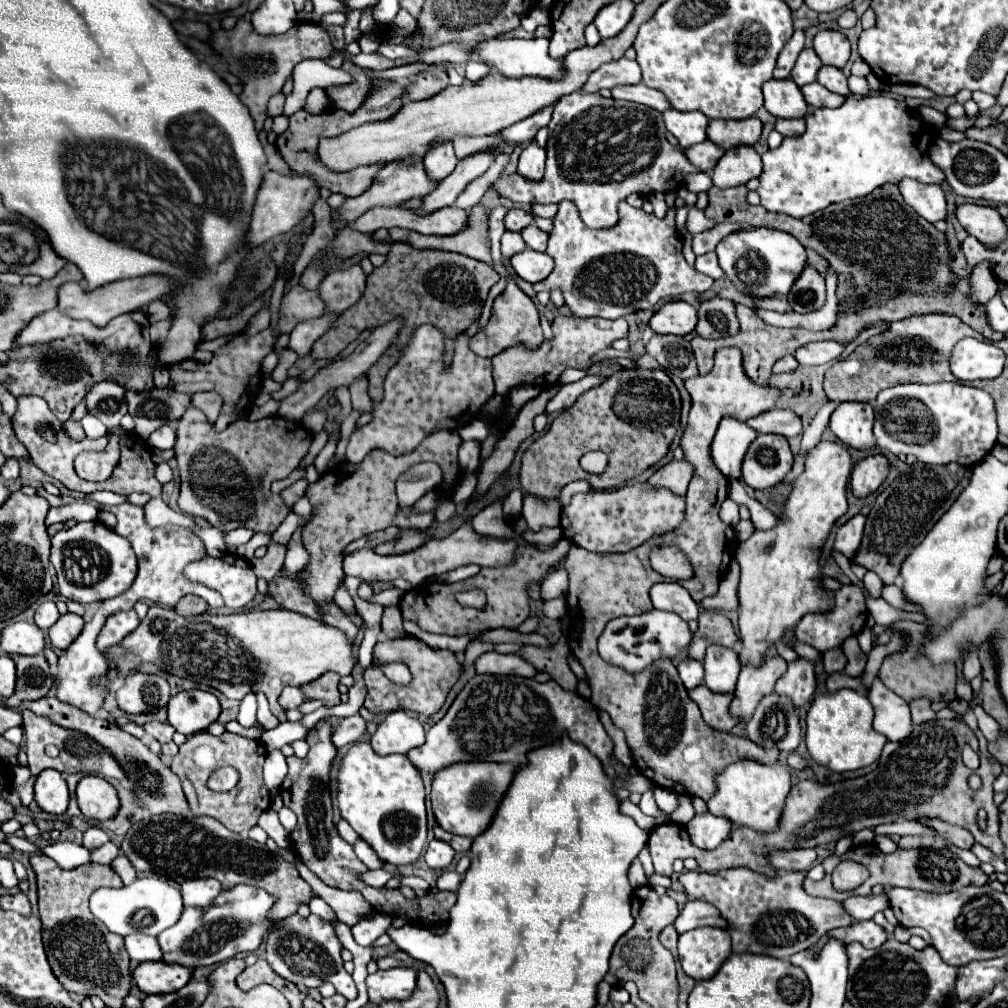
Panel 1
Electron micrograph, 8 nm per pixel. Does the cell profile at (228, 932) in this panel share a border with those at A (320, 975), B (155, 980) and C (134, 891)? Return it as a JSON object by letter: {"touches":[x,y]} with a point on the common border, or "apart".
{"A":{"touches":[270,930]},"B":{"touches":[177,964]},"C":{"touches":[172,924]}}

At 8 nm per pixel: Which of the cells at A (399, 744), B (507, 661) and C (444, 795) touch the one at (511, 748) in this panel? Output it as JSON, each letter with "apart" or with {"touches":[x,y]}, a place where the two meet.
{"A":{"touches":[417,746]},"B":{"touches":[505,674]},"C":{"touches":[476,761]}}

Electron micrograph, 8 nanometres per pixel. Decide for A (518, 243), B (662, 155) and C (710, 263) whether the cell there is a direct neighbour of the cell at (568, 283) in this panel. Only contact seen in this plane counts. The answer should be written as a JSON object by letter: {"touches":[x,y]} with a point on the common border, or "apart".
{"A":"apart","B":{"touches":[583,220]},"C":{"touches":[704,274]}}

